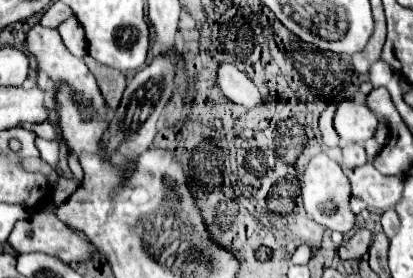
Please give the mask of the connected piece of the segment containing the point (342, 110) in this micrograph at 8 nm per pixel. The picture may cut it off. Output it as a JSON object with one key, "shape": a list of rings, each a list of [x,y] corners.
{"shape":[[[344,101],[338,105],[336,117],[334,117],[334,129],[344,141],[362,143],[374,137],[378,119],[376,115],[366,107],[366,103],[358,101]]]}

